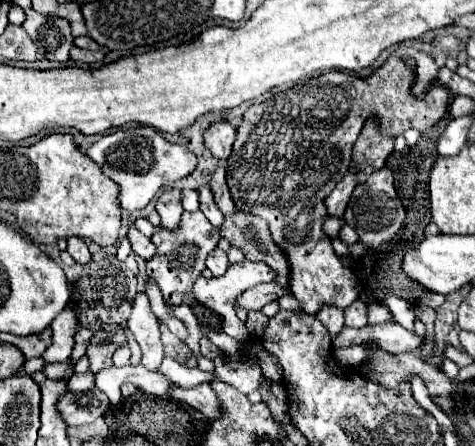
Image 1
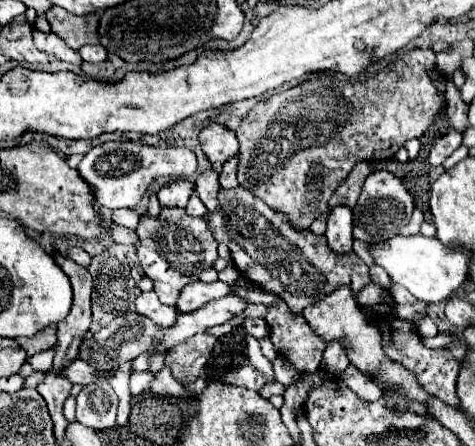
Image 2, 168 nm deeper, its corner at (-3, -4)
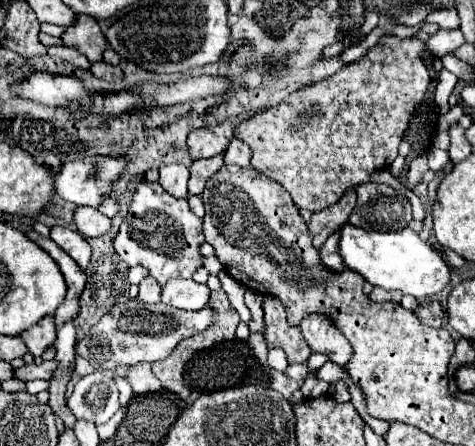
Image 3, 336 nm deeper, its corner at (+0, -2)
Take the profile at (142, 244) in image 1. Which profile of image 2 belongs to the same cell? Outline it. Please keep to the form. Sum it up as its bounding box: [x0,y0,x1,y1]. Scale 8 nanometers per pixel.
[109,224,137,246]

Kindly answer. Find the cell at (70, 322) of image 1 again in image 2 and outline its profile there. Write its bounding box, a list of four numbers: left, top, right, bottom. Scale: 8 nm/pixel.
[27,348,55,372]

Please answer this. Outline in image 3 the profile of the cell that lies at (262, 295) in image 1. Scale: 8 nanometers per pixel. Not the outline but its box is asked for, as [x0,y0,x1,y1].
[76,298,214,370]

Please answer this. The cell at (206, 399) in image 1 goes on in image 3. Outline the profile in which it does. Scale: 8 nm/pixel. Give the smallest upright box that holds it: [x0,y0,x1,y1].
[128,362,162,394]

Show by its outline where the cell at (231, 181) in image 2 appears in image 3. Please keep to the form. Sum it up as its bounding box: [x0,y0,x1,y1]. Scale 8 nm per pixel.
[224,138,252,168]

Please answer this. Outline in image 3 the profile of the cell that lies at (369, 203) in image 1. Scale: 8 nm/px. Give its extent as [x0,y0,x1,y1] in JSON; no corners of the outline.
[348,182,412,232]

